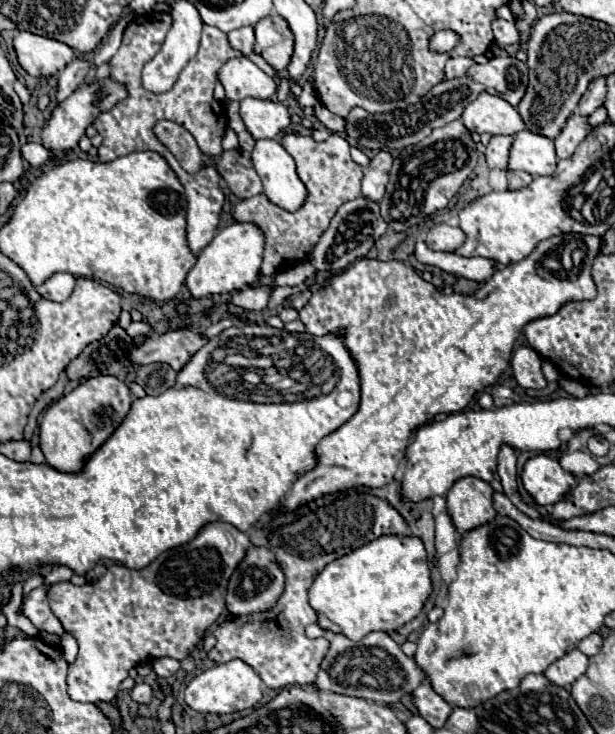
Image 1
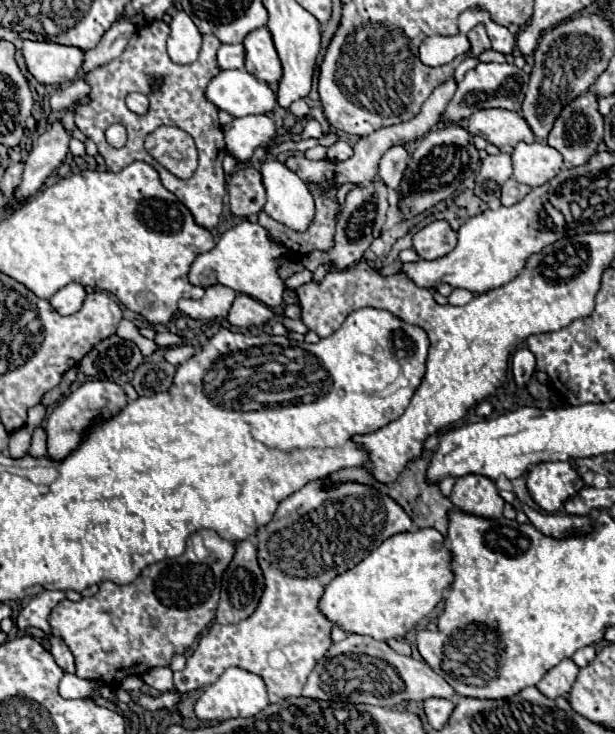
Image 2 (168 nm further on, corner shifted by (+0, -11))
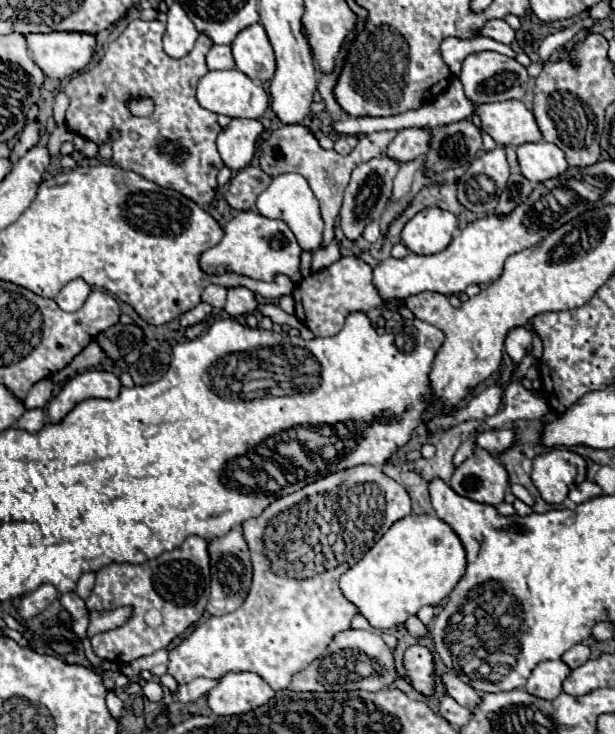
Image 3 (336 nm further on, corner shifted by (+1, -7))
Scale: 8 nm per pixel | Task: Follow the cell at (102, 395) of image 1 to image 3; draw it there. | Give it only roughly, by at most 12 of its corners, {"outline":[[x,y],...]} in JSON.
{"outline":[[84,371],[50,399],[48,417],[64,415],[88,397],[116,397],[120,379]]}

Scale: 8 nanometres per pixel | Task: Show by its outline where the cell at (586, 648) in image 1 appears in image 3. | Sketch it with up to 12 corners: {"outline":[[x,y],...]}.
{"outline":[[574,645],[562,655],[562,661],[576,669],[586,663],[590,649]]}

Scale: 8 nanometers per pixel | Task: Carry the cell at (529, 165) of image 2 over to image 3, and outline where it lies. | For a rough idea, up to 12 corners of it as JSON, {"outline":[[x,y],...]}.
{"outline":[[548,141],[516,149],[520,171],[532,183],[568,169],[564,151]]}

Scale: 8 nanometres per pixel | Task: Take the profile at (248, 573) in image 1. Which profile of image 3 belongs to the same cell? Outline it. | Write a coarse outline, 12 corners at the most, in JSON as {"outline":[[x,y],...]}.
{"outline":[[242,531],[208,541],[208,613],[236,611],[252,565]]}

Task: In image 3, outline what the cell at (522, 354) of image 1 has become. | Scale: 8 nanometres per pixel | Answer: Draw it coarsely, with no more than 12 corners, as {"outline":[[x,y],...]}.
{"outline":[[514,327],[504,341],[506,353],[520,363],[532,349],[532,331]]}

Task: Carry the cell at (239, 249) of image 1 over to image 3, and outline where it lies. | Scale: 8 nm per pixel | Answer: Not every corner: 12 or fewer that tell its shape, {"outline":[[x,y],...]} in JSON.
{"outline":[[240,211],[200,257],[206,273],[302,279],[284,221]]}

